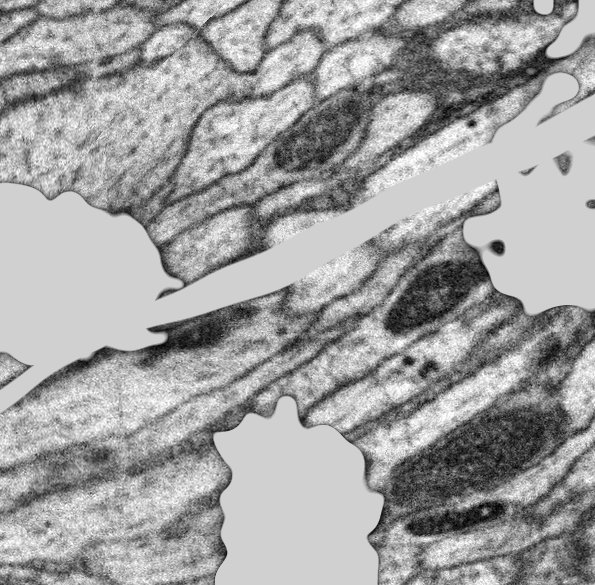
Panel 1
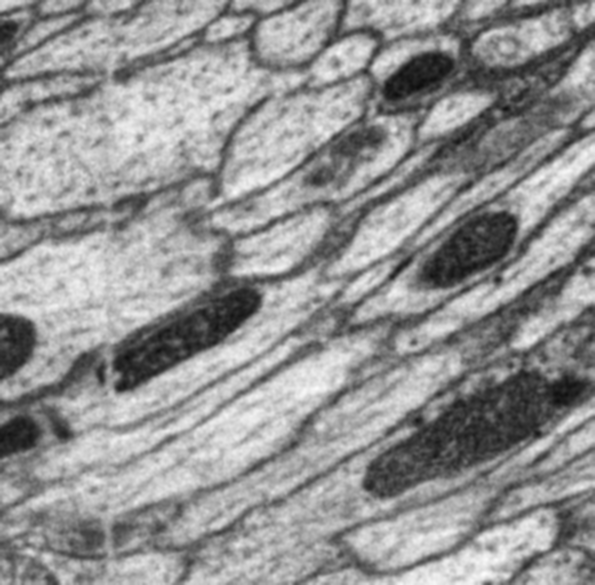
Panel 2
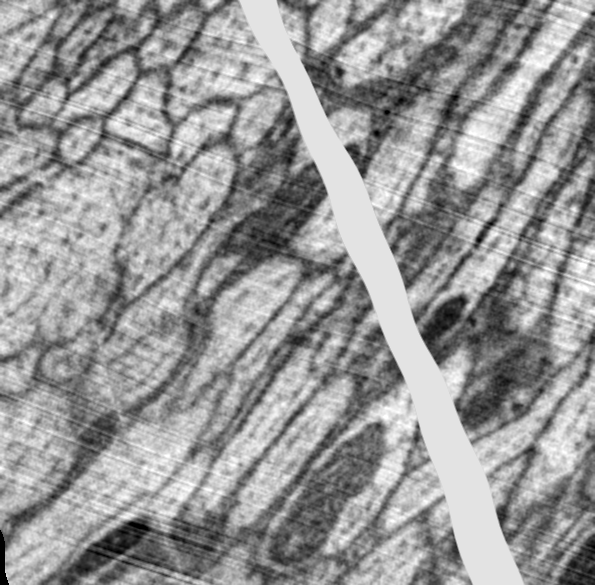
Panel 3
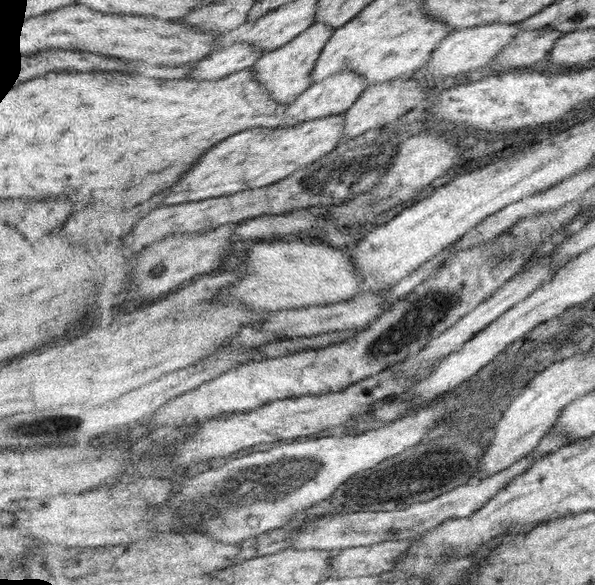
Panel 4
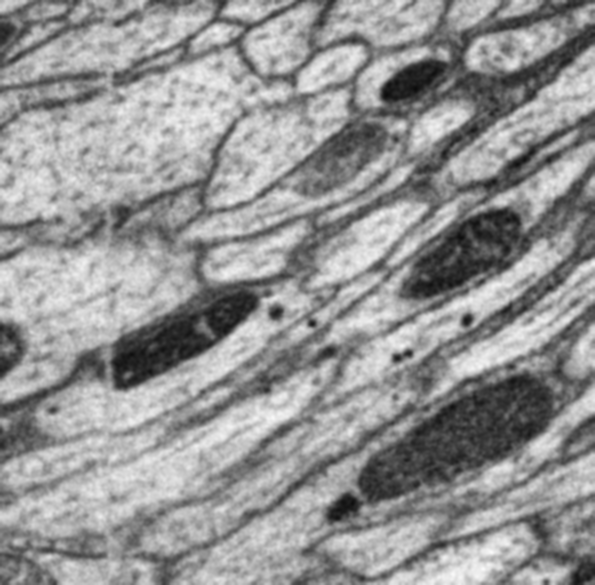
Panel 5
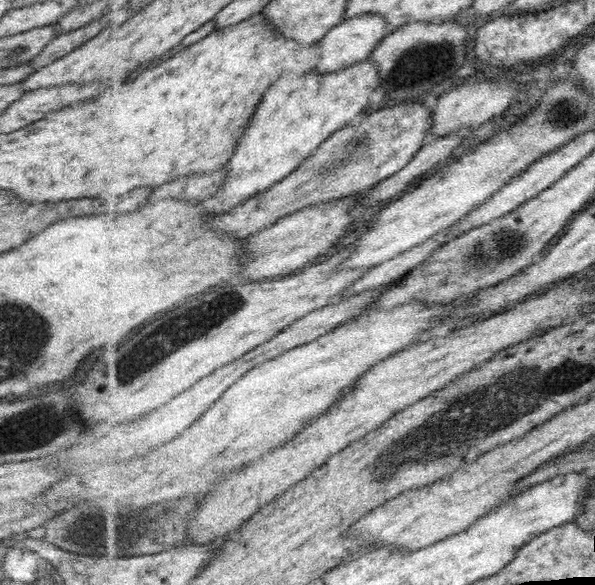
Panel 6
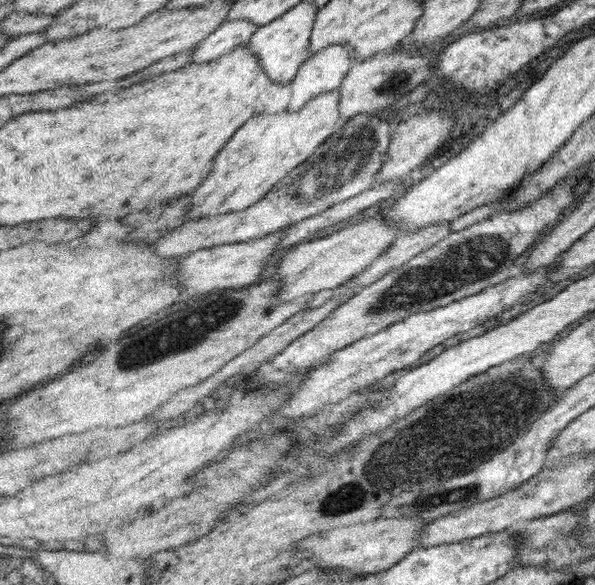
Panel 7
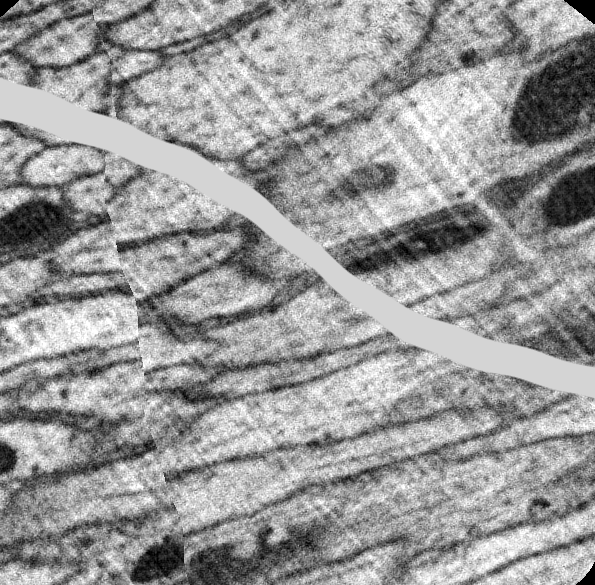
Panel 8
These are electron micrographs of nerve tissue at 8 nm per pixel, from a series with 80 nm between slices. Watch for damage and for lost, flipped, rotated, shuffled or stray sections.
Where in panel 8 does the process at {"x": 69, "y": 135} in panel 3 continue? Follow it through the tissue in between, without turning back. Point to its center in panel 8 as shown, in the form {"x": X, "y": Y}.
{"x": 133, "y": 64}

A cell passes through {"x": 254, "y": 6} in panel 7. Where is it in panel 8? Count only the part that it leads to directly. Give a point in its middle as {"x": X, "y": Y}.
{"x": 62, "y": 44}

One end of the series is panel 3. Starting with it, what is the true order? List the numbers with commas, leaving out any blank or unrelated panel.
3, 4, 1, 7, 5, 2, 6, 8

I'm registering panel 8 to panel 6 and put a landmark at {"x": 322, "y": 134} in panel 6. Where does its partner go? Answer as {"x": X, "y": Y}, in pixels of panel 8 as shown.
{"x": 159, "y": 232}

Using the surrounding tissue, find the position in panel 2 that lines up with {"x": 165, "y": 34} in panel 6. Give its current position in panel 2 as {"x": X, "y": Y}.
{"x": 160, "y": 32}

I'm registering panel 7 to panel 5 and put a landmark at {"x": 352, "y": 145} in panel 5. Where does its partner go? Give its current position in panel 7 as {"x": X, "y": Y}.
{"x": 347, "y": 146}

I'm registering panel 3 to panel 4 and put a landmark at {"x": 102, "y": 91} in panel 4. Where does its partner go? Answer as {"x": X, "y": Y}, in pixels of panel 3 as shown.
{"x": 26, "y": 215}

